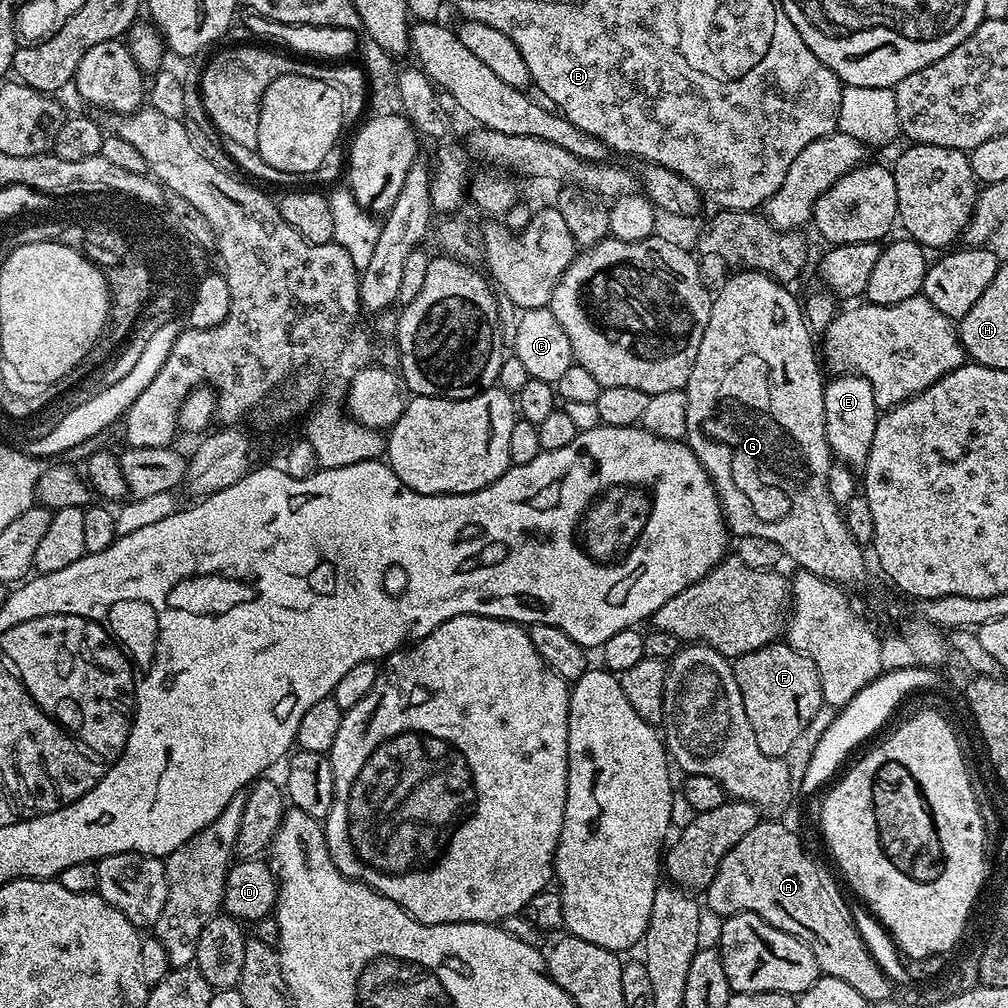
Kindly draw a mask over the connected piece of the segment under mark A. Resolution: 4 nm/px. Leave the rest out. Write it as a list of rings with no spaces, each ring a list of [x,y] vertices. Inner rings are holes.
[[[767,820],[756,824],[754,830],[743,836],[728,851],[726,858],[722,858],[722,866],[718,866],[718,874],[714,874],[706,890],[707,911],[709,908],[719,918],[727,918],[739,912],[758,914],[758,918],[762,918],[770,926],[781,928],[783,932],[798,938],[812,951],[823,975],[842,978],[842,982],[846,982],[846,986],[854,986],[854,990],[858,990],[858,994],[862,994],[869,1005],[893,999],[894,984],[871,957],[870,950],[859,936],[856,925],[853,924],[853,909],[844,901],[844,896],[836,885],[837,877],[832,877],[816,861],[817,857],[813,853],[803,849],[801,837],[796,832],[792,833],[784,824]]]

